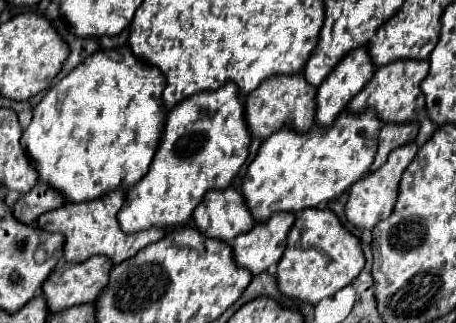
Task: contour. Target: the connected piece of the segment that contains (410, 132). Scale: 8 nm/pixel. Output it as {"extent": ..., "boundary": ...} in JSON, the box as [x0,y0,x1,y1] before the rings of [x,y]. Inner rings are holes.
{"extent":[371,123,419,171],"boundary":[[[417,123],[383,125],[383,127],[381,127],[381,133],[379,133],[379,149],[377,149],[375,161],[373,161],[373,165],[371,165],[371,171],[377,171],[377,169],[387,161],[387,155],[389,155],[393,149],[411,143],[411,141],[417,137],[417,131],[419,131],[419,125],[417,125]]]}

